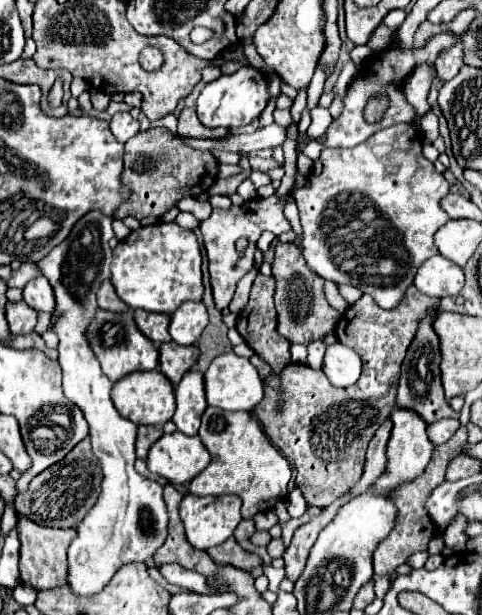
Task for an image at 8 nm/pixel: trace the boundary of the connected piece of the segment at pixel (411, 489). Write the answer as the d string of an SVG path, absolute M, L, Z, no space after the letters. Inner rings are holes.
M462 425L451 437L450 441L446 445L440 445L436 449L436 453L432 455L432 461L428 463L424 473L410 481L410 483L402 483L398 485L394 491L392 491L392 501L398 509L396 513L396 521L394 521L394 529L390 531L390 535L374 549L374 573L378 575L386 575L386 573L394 573L412 553L416 551L424 551L428 541L436 535L436 527L432 523L432 519L428 517L428 513L424 511L424 503L426 499L430 497L430 491L440 485L444 481L444 471L446 471L446 465L450 463L450 459L454 455L458 455L458 449L466 443L466 427Z

